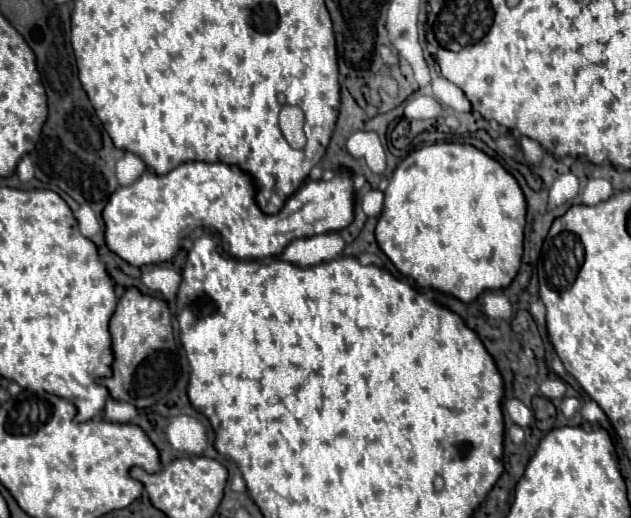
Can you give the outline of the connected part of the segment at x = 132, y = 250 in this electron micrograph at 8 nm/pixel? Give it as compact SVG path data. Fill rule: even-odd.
M185 162L165 176L145 172L137 182L117 188L103 212L105 244L131 266L161 264L173 258L179 242L195 228L213 228L235 258L279 256L295 238L339 232L353 220L353 184L341 170L333 180L305 182L273 216L265 216L255 204L251 178L237 166L223 162Z

